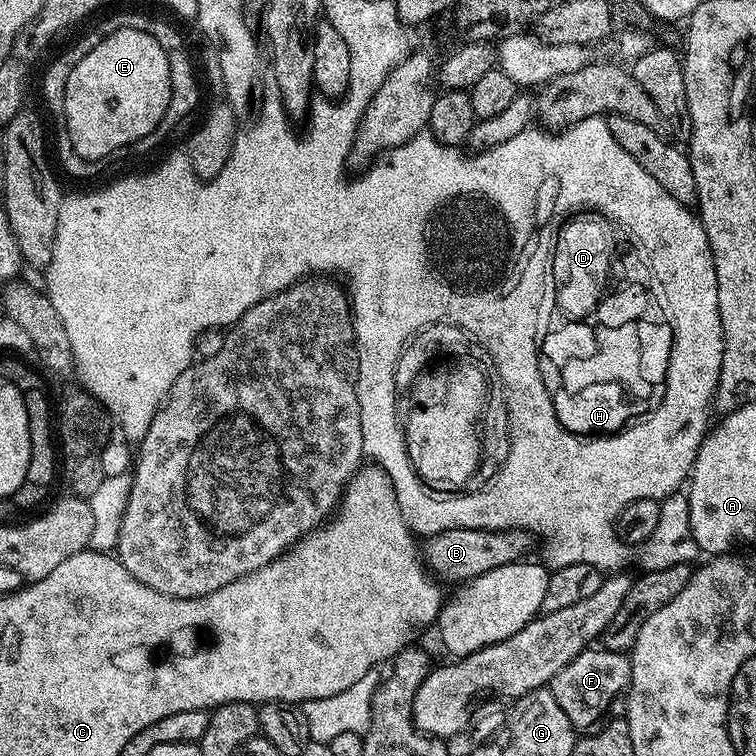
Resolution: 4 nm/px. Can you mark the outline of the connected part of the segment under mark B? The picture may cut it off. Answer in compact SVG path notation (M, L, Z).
M520 528L510 530L442 530L442 534L427 537L422 544L422 555L428 571L437 578L467 582L486 570L498 570L500 566L519 564L532 548L534 537L531 532Z

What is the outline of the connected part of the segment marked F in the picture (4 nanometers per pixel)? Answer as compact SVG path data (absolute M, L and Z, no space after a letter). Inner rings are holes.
M589 646L574 658L574 662L562 666L562 670L554 674L550 687L554 698L558 698L558 706L562 706L566 718L570 718L572 727L577 733L587 734L601 727L609 715L607 712L619 700L621 703L625 699L631 677L632 662L625 653L609 652L603 646Z

